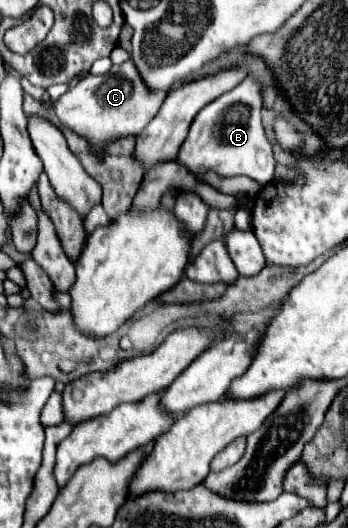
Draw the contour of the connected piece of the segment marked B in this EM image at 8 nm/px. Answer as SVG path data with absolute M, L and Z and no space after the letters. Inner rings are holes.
M246 77L240 85L220 95L216 101L208 103L194 117L176 161L196 177L214 171L218 177L248 175L261 185L270 183L274 179L276 161L272 153L272 143L268 141L260 121L260 109L260 85L254 79Z

